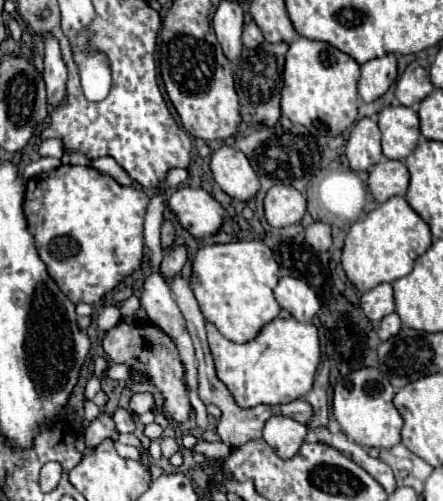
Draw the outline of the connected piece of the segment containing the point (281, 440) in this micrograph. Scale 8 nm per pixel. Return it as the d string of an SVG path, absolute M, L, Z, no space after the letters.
M274 415L266 421L264 441L276 451L278 457L292 459L300 451L300 445L304 443L306 433L308 433L308 429L302 423L290 419L290 417Z

